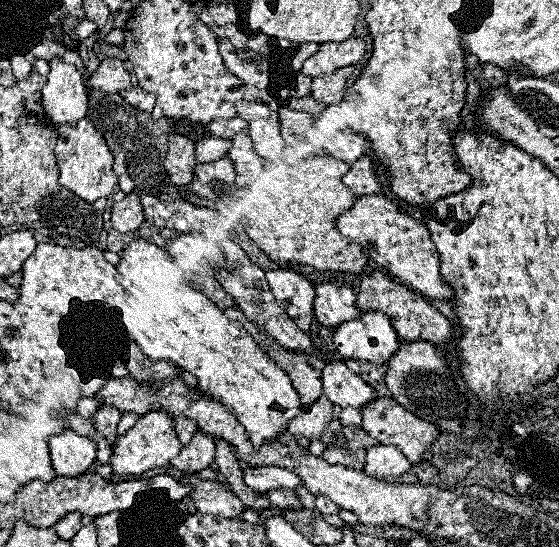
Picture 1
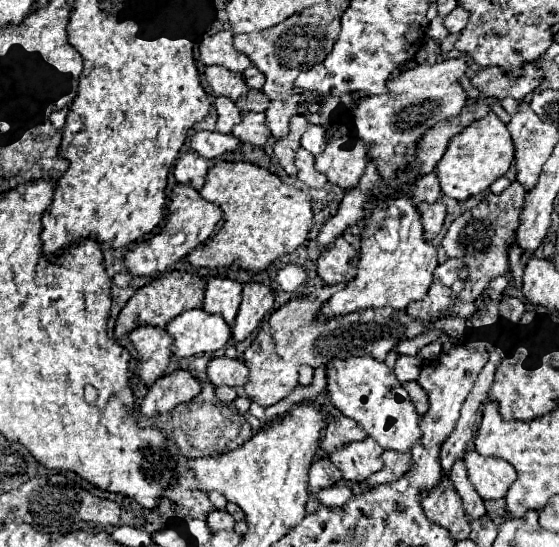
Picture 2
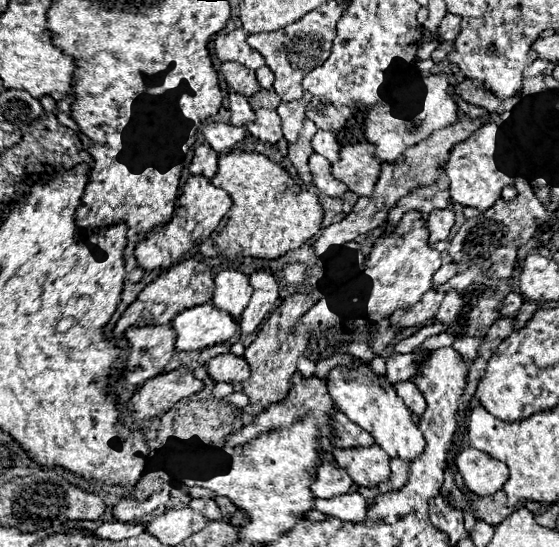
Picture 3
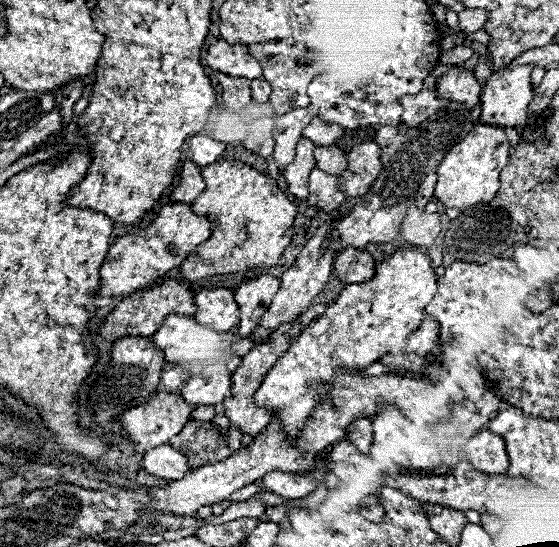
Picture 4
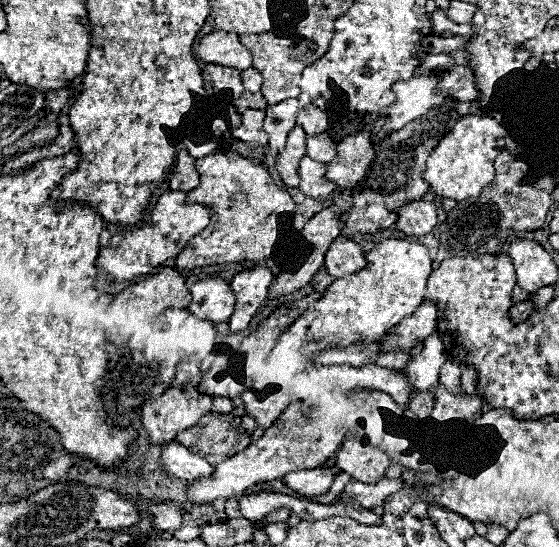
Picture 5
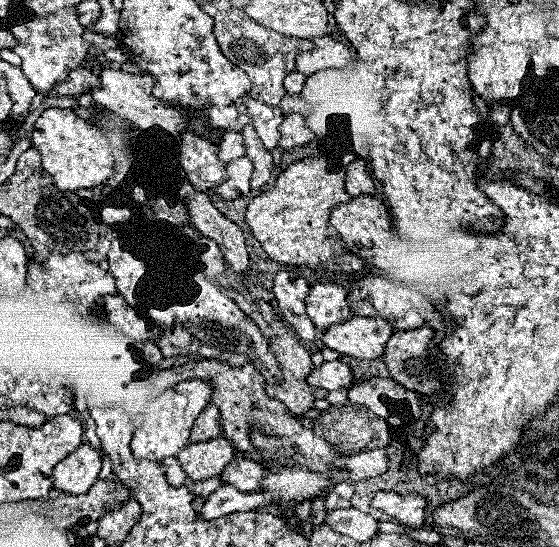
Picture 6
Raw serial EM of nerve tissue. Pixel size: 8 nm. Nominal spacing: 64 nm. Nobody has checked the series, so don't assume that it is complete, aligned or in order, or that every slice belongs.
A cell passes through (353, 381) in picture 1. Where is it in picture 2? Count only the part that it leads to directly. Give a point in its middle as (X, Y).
(222, 371)

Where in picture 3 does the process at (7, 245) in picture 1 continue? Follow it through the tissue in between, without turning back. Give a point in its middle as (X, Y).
(540, 279)

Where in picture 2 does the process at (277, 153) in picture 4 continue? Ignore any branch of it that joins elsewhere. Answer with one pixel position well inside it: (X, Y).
(278, 117)

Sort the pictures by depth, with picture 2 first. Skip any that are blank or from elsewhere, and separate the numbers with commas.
2, 3, 6, 5, 4, 1

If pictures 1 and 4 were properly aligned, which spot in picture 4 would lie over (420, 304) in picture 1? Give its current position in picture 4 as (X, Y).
(124, 306)

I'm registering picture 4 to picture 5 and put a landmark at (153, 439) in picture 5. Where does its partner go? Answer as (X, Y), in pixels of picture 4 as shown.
(140, 441)

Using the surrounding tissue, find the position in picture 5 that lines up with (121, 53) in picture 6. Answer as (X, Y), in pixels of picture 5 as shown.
(424, 54)

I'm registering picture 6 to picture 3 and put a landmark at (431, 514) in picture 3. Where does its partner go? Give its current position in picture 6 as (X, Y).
(136, 512)

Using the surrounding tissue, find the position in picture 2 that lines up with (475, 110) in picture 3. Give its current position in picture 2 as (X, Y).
(479, 101)

